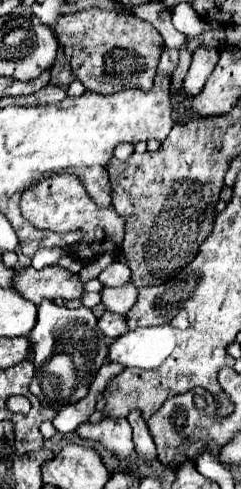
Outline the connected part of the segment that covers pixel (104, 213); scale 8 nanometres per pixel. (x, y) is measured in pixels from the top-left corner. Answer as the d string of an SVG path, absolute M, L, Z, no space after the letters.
M69 173L63 175L51 175L37 185L29 187L21 195L21 213L23 217L33 223L39 229L49 229L55 233L67 233L67 231L81 231L83 237L77 241L75 255L81 261L95 261L105 253L119 255L121 253L121 241L125 231L125 219L117 215L113 207L101 207L89 199L85 193L85 187L81 185L79 177L73 177Z

